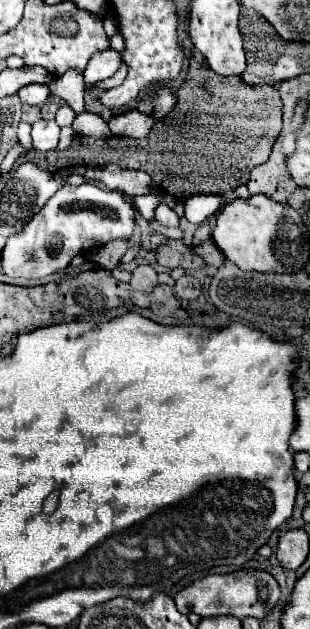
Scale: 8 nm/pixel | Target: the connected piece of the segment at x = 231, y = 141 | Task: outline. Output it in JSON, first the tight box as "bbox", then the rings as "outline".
{"bbox":[17,59,281,199],"outline":[[[189,59],[189,71],[185,77],[185,83],[175,93],[177,103],[167,117],[161,117],[155,121],[151,133],[147,139],[125,139],[125,137],[111,137],[111,139],[93,139],[85,135],[75,135],[73,143],[65,151],[53,151],[53,153],[23,153],[17,159],[19,163],[31,161],[39,165],[43,171],[57,173],[59,169],[69,169],[75,165],[83,167],[103,167],[103,165],[119,165],[123,169],[141,169],[153,177],[153,181],[175,199],[187,199],[191,195],[225,195],[227,187],[245,185],[249,181],[249,171],[261,163],[265,163],[271,155],[271,149],[281,133],[281,97],[273,85],[261,85],[261,87],[249,87],[241,81],[241,77],[221,77],[215,75],[207,65],[197,63],[195,59]]]}

